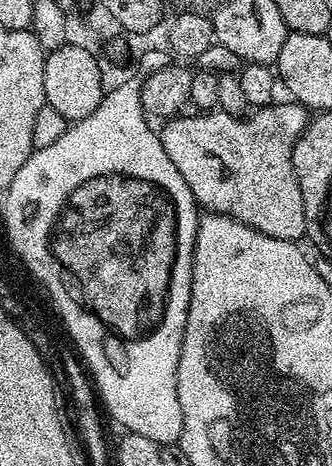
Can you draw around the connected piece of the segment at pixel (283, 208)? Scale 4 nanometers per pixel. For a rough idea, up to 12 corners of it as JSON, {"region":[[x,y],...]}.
{"region":[[292,99],[159,132],[198,206],[277,243],[306,236]]}

